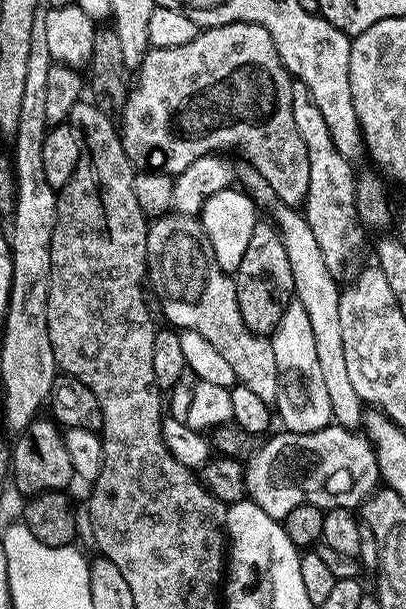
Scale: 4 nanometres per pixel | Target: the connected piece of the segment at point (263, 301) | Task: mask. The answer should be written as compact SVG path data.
M257 218L254 233L246 245L246 253L242 256L242 265L238 265L234 278L242 319L254 334L271 336L296 293L290 257L286 255L280 231L271 218Z

